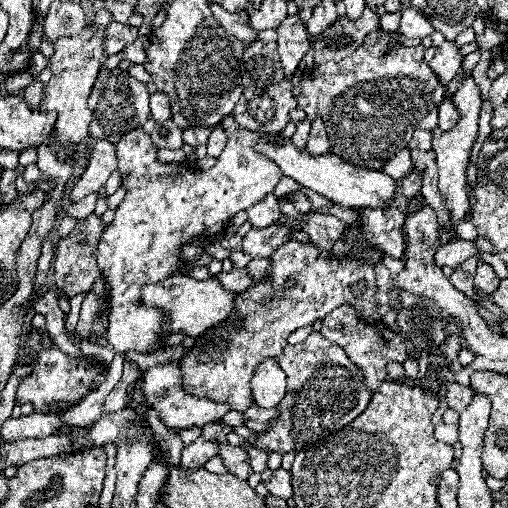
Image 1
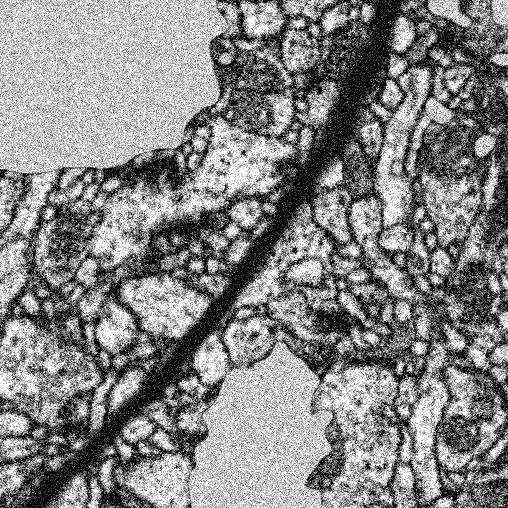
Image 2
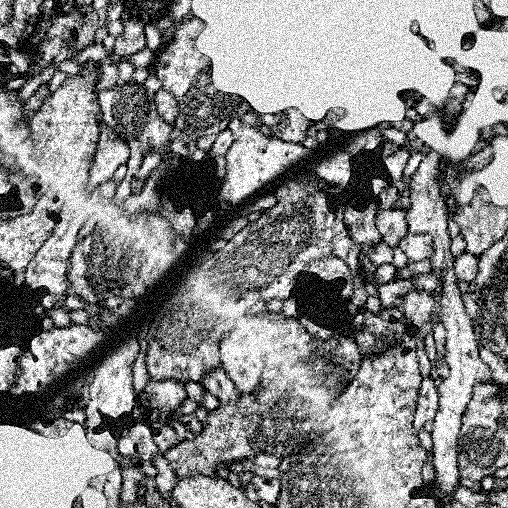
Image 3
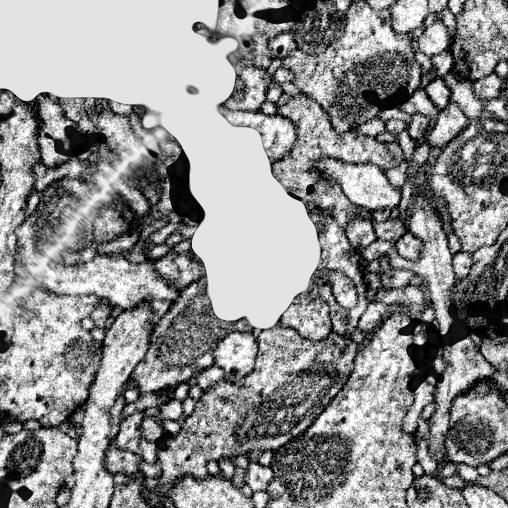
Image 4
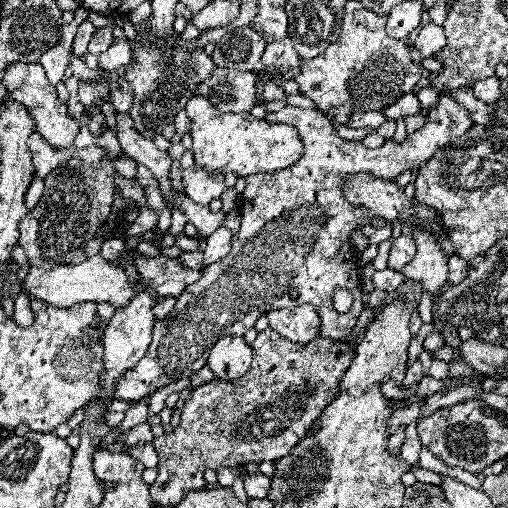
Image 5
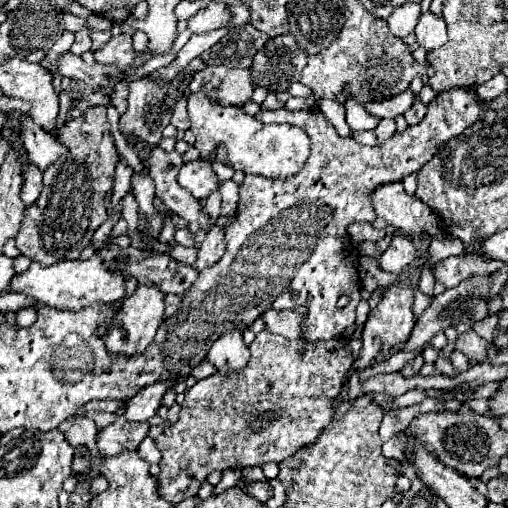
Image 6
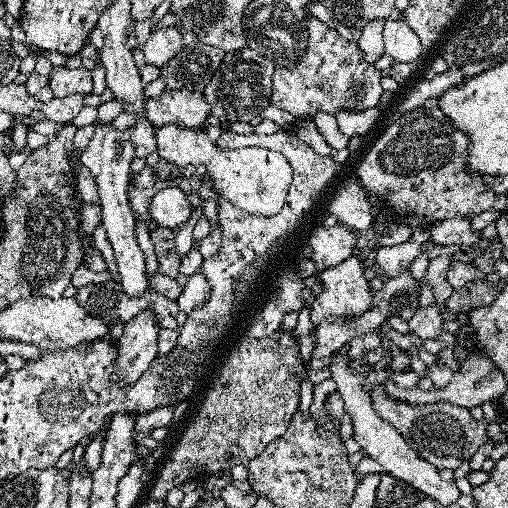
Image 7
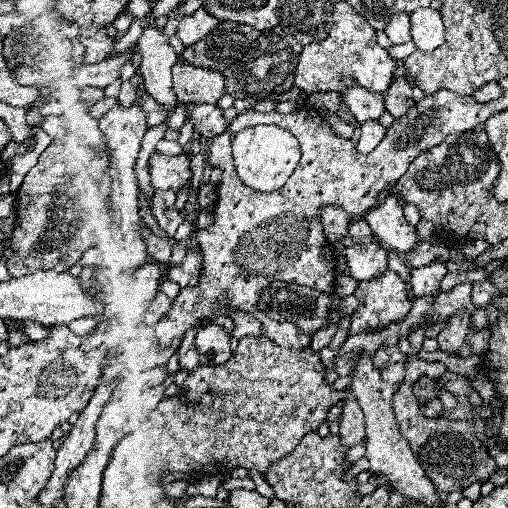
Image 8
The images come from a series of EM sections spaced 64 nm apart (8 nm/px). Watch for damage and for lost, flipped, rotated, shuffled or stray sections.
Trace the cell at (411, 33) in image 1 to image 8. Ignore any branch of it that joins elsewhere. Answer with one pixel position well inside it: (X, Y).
(398, 31)

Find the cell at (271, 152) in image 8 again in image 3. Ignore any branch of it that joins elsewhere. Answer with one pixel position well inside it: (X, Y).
(262, 169)

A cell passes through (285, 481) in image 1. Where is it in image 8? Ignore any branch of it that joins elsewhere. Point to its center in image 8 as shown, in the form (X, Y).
(247, 502)

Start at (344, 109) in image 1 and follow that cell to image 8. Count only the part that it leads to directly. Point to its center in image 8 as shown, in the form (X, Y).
(350, 57)

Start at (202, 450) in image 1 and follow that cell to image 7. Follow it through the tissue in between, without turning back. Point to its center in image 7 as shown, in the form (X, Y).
(119, 455)

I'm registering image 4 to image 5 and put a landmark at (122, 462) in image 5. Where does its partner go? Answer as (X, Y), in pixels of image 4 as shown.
(127, 456)

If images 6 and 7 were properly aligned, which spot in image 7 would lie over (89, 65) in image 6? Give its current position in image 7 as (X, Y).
(49, 101)

